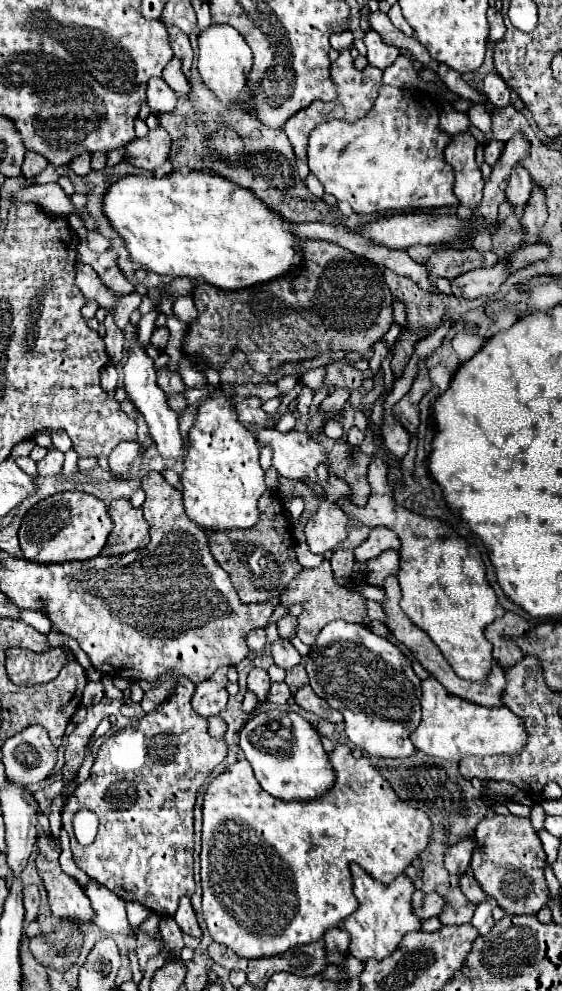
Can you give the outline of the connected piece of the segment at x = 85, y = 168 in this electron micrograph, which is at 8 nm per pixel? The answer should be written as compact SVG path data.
M83 152L81 156L73 158L69 162L69 168L75 172L75 174L87 174L91 170L91 152Z

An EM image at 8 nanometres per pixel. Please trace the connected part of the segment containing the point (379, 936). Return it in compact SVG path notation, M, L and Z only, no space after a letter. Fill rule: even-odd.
M357 864L351 866L351 874L353 874L353 892L359 900L359 910L351 914L345 922L341 922L341 928L347 930L351 936L349 952L359 960L363 958L383 960L397 950L405 934L421 930L421 918L413 914L411 906L411 896L415 892L415 886L405 874L395 878L395 882L391 884L381 884Z

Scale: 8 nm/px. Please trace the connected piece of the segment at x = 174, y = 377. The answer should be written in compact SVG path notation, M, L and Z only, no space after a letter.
M163 368L163 370L159 370L159 388L165 394L183 394L187 386L183 384L183 380L181 380L179 374Z

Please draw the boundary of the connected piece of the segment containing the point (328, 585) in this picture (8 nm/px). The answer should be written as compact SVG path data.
M323 560L321 566L317 566L317 568L303 568L299 578L295 578L295 582L291 582L291 586L287 586L287 590L281 598L281 604L301 604L303 606L303 612L297 618L297 622L299 622L297 624L297 636L307 646L315 644L317 634L331 620L341 618L347 622L363 624L363 626L367 626L371 622L367 616L367 608L365 608L365 596L355 588L337 584L329 560Z

